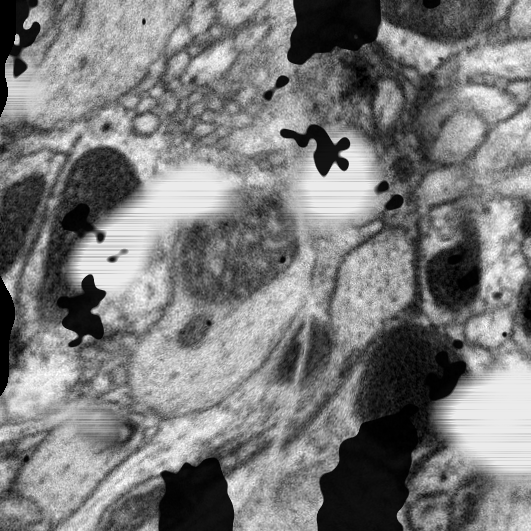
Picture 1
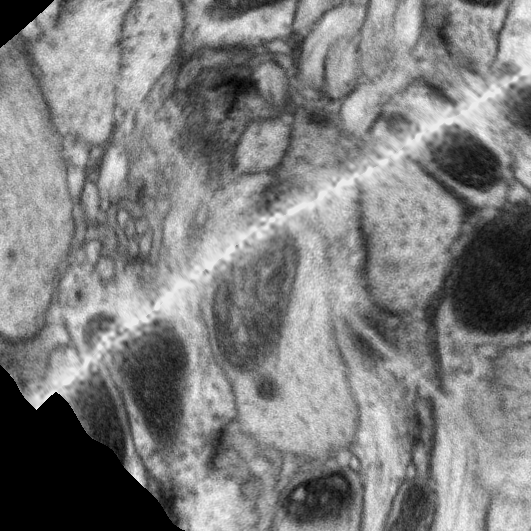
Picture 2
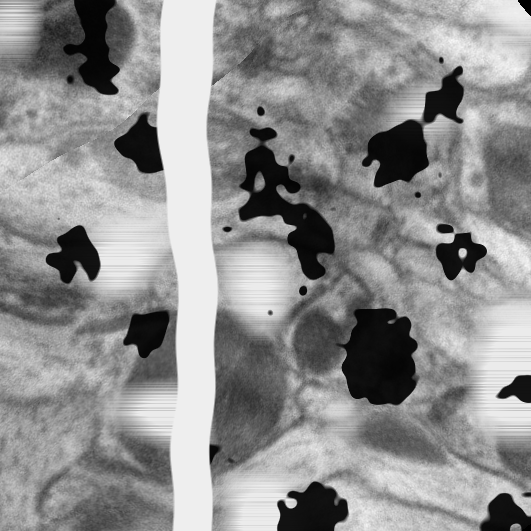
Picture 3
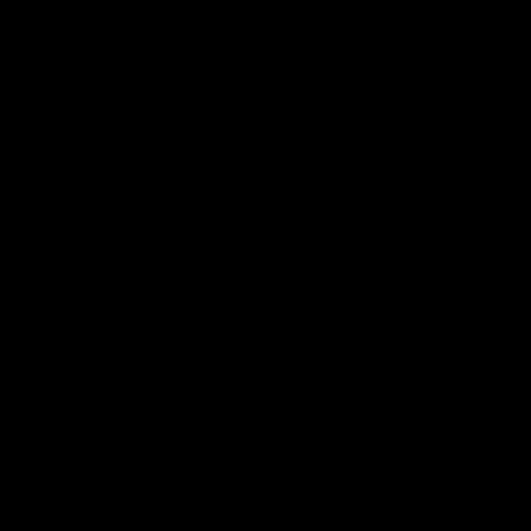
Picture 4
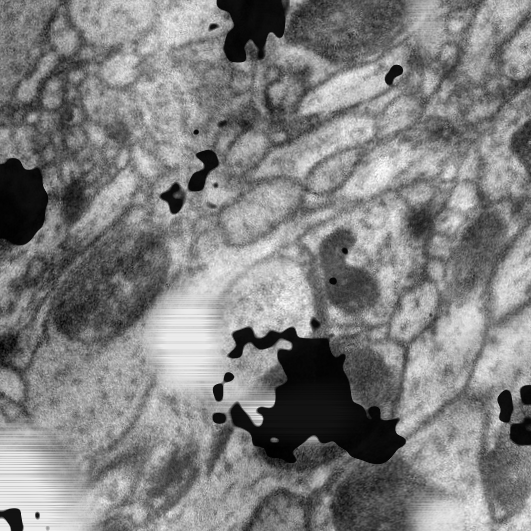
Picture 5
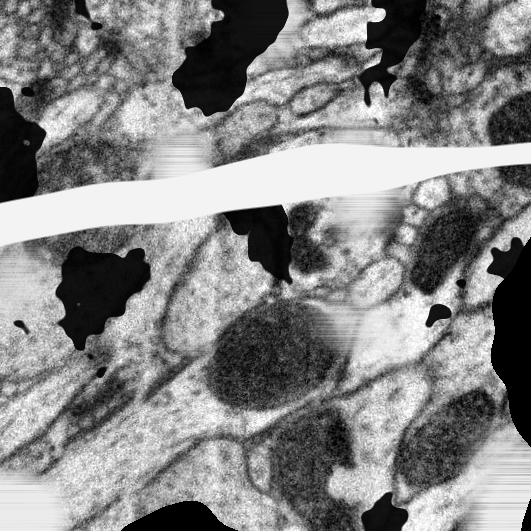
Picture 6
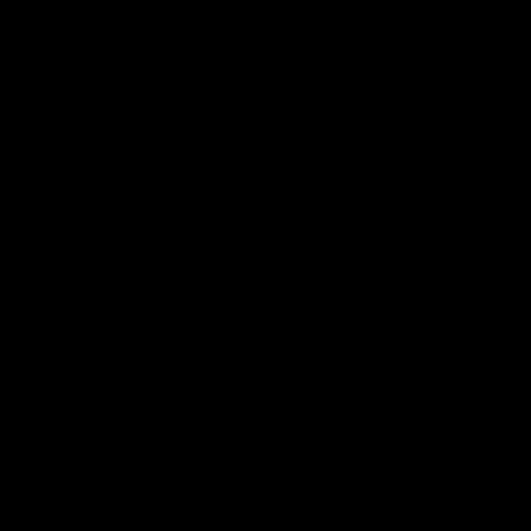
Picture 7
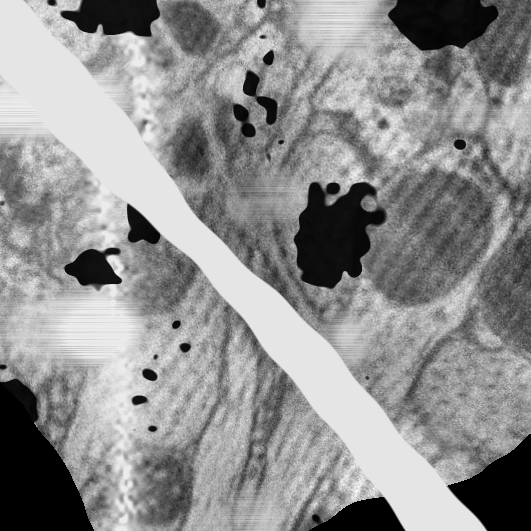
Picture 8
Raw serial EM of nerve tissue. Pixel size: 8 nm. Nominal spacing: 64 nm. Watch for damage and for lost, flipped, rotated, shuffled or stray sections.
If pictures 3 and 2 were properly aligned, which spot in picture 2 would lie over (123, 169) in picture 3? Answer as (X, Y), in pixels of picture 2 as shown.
(265, 336)

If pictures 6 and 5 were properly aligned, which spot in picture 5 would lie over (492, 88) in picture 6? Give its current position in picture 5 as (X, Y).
(511, 109)

